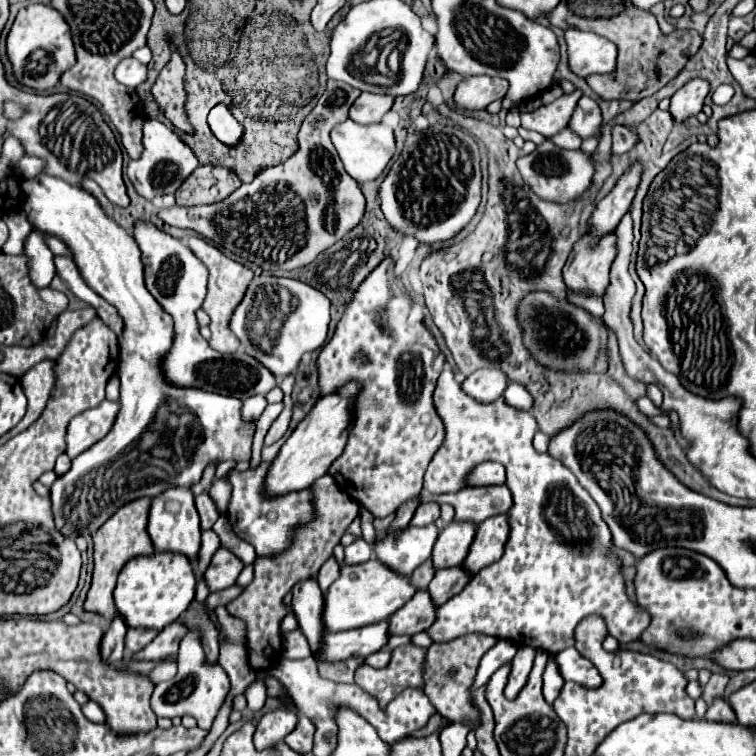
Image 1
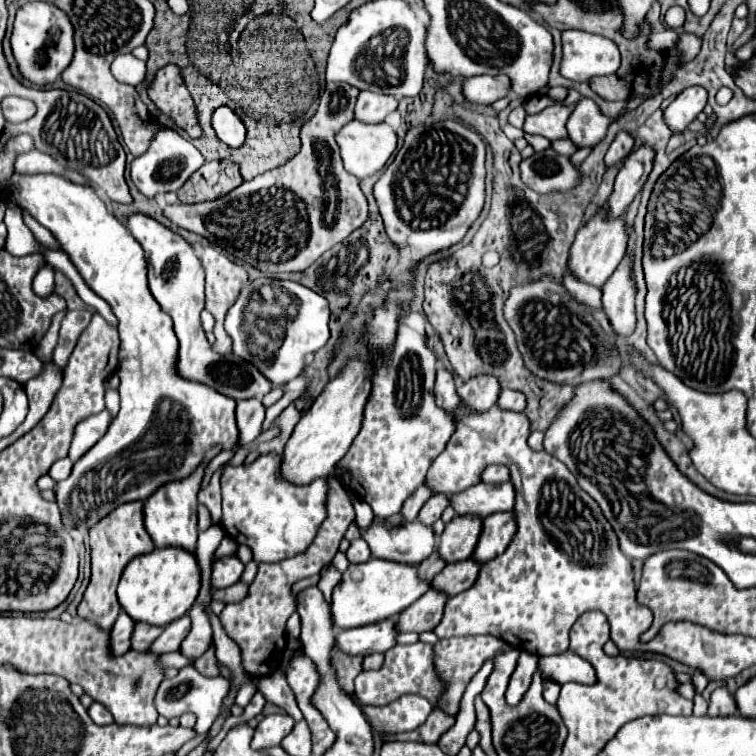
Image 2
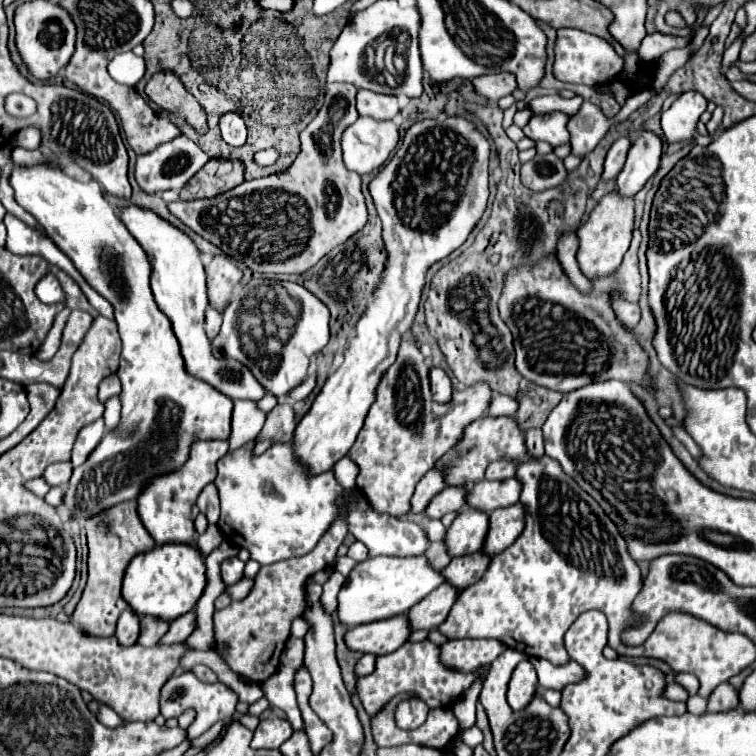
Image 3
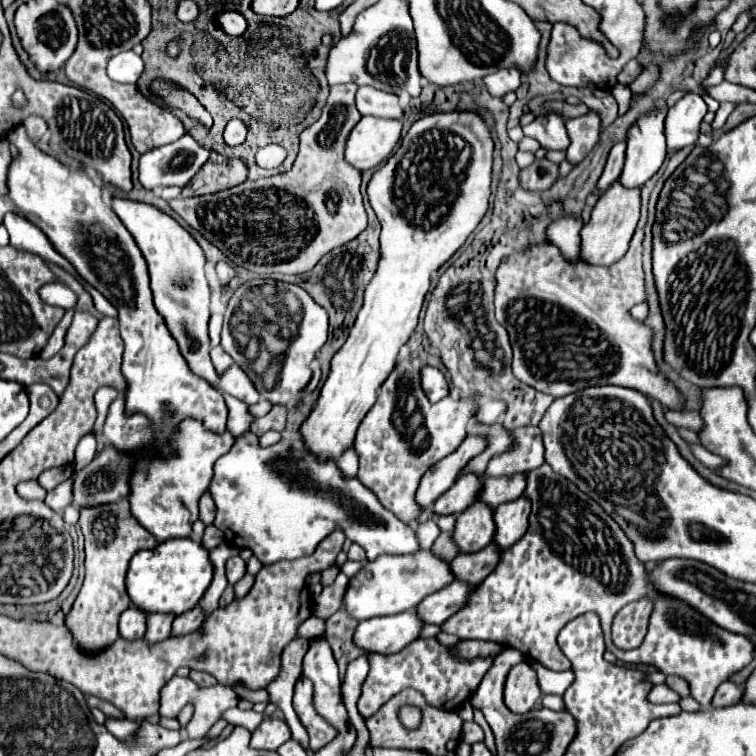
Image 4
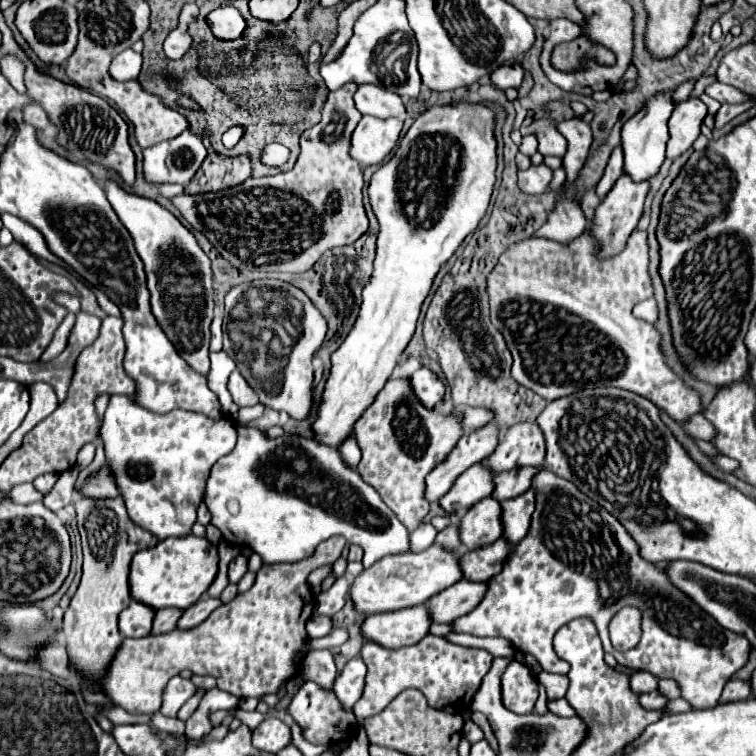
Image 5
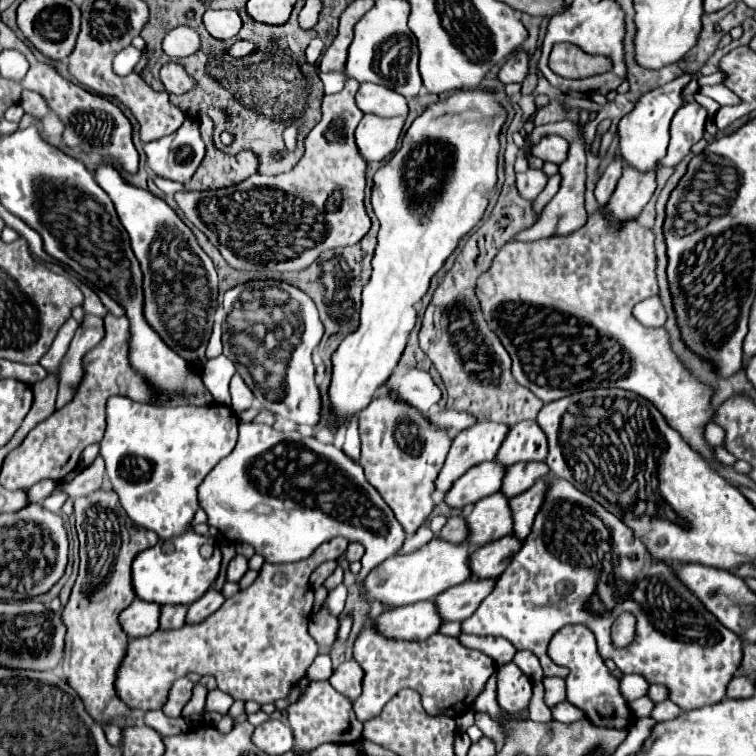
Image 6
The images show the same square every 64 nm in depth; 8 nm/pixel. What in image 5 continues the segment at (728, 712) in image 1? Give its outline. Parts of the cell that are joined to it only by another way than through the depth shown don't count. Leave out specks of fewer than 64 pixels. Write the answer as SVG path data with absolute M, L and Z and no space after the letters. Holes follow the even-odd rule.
M730 678L722 690L720 696L720 704L728 704L728 702L738 702L738 700L746 700L750 696L750 684L742 682L738 678Z

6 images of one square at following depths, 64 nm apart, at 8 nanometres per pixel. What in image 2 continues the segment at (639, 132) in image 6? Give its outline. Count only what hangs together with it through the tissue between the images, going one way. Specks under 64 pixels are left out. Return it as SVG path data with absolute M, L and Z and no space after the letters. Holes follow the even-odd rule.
M642 146L632 156L626 158L622 170L616 176L614 190L606 200L608 218L624 216L626 208L630 206L634 196L640 192L644 180L648 178L648 172L652 170L652 158L654 158L654 152L650 146Z

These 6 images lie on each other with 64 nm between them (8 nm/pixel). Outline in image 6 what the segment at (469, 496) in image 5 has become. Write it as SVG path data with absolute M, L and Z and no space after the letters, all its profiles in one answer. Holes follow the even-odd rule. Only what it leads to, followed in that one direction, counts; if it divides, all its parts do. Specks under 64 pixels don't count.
M496 462L476 464L476 468L468 470L464 476L460 476L460 480L456 480L456 484L446 494L444 502L456 510L462 510L468 504L476 504L478 500L500 490L502 476L504 468Z

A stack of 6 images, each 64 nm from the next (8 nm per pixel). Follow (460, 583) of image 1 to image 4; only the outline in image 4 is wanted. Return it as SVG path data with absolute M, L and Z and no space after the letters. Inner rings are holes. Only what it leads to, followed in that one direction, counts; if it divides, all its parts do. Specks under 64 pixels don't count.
M494 544L482 548L474 554L458 554L450 562L452 574L454 574L454 578L476 586L476 584L480 584L480 580L484 580L484 576L488 576L492 572L492 568L496 566L498 554L500 552Z

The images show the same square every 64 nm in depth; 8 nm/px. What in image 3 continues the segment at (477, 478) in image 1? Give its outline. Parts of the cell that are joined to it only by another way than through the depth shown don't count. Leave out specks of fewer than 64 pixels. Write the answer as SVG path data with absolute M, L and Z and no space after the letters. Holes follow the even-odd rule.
M510 460L492 462L486 468L486 480L506 480L506 478L512 478L514 474L516 474L516 464Z

